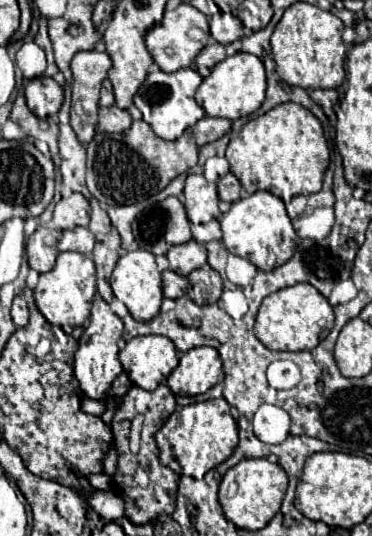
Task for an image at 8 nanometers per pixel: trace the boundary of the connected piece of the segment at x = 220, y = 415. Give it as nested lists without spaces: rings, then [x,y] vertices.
[[[223,397],[177,409],[155,435],[155,439],[161,451],[161,463],[173,469],[177,475],[189,475],[195,479],[203,479],[209,469],[223,463],[239,441],[237,421],[233,419],[231,407]]]

